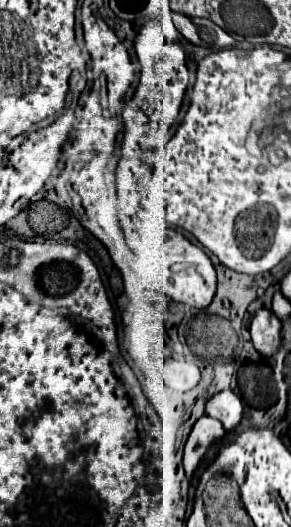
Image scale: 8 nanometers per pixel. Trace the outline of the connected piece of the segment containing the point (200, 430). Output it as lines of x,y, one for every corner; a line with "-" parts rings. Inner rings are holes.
203,416
195,422
189,440
185,444
185,456
183,456
183,464
185,464
185,472
187,476
193,474
193,470
197,468
197,464
201,462
201,458
205,456
207,448
215,442
221,440
225,436
225,428
221,426
219,420

